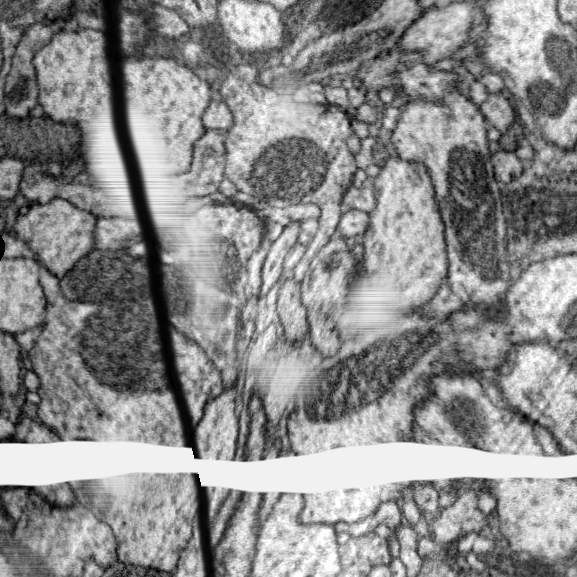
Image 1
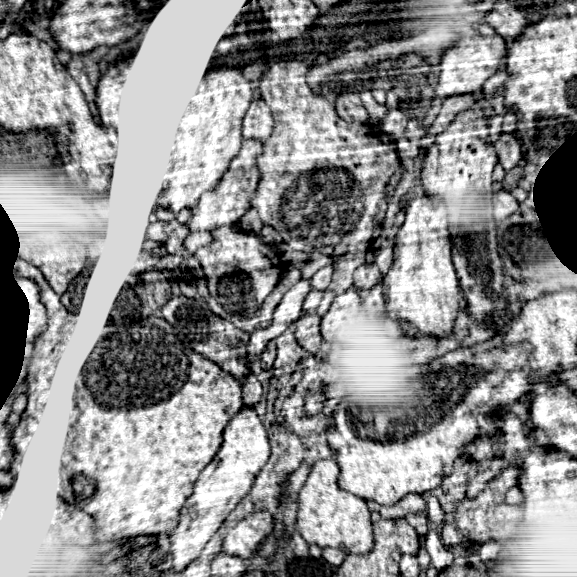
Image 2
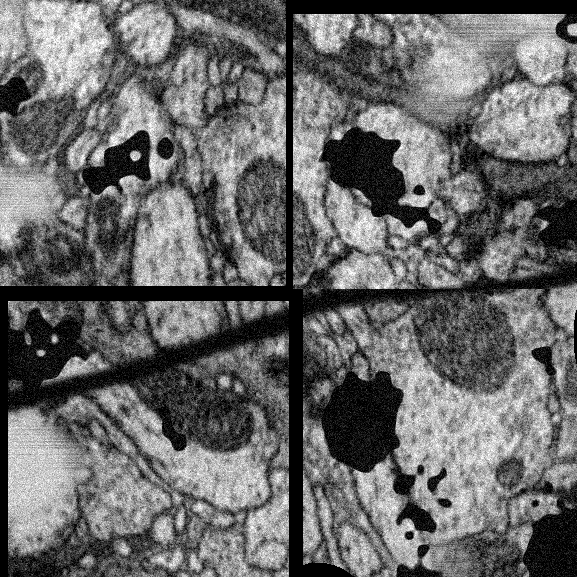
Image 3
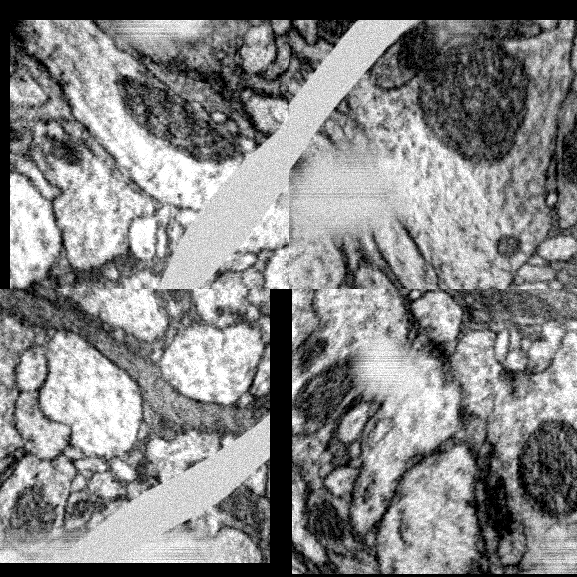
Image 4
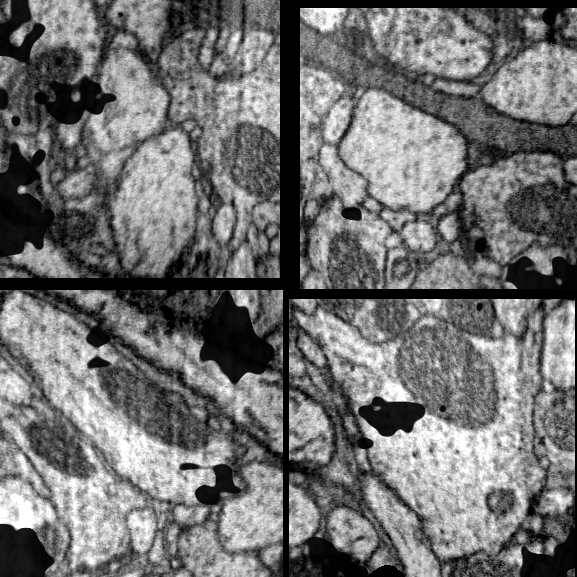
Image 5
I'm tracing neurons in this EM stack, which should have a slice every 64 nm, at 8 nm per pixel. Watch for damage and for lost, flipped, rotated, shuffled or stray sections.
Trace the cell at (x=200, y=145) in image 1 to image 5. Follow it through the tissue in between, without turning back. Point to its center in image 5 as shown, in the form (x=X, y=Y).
(x=346, y=184)

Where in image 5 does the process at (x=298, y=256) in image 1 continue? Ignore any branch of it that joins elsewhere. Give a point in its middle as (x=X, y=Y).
(x=258, y=243)

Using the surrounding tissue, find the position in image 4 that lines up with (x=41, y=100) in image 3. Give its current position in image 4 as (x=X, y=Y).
(x=320, y=376)

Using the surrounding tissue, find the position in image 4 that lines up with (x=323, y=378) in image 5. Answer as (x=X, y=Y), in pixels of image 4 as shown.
(x=344, y=122)

